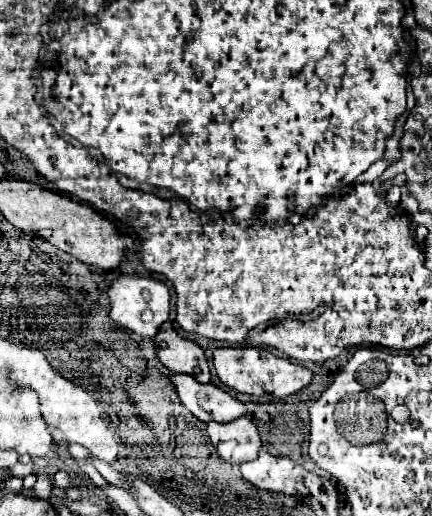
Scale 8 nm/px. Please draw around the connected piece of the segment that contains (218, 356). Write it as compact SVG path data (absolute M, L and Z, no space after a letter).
M221 347L221 349L215 349L213 363L215 363L217 377L221 379L223 385L227 385L239 393L247 393L247 395L255 395L255 397L269 393L269 395L283 399L283 397L307 387L309 381L313 379L313 373L307 367L295 365L289 359L281 359L281 357L273 355L269 349Z

